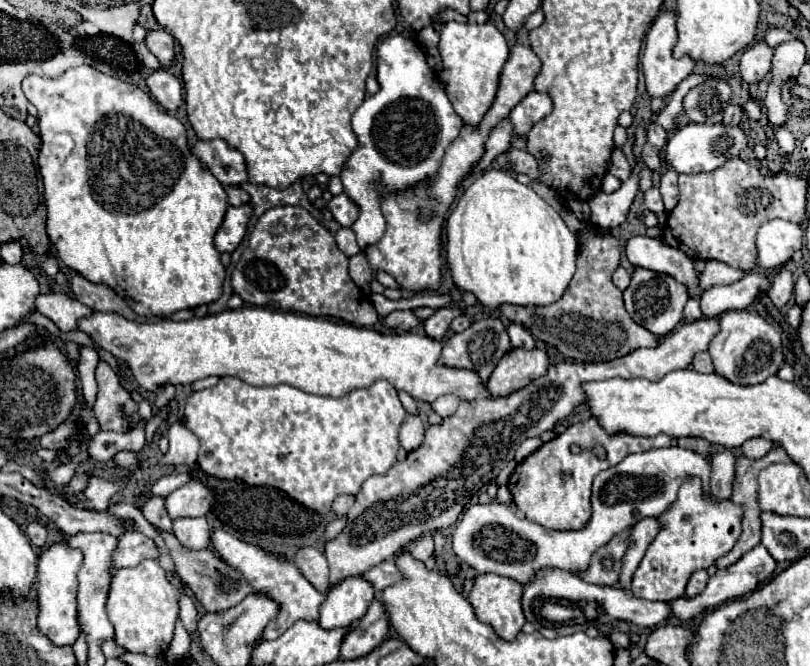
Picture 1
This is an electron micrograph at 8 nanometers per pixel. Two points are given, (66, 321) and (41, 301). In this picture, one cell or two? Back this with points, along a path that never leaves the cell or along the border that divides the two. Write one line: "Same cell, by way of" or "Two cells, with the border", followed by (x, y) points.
Same cell, by way of (57, 304)

